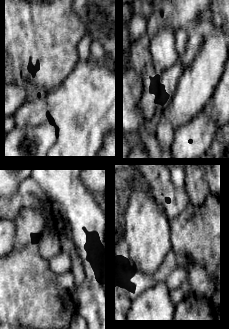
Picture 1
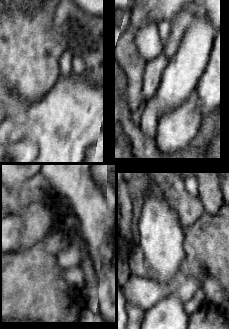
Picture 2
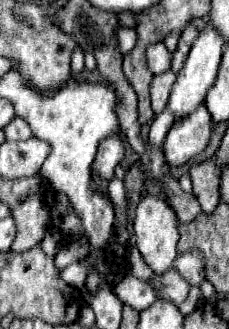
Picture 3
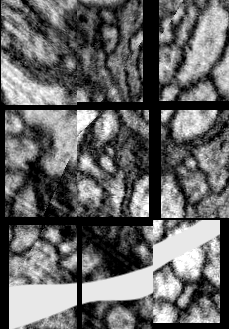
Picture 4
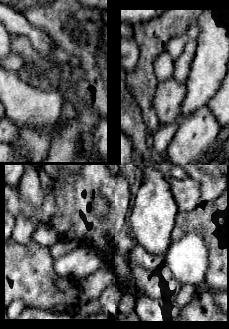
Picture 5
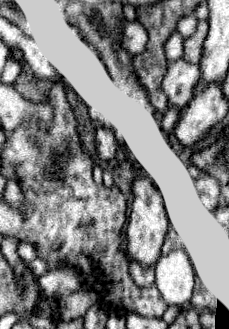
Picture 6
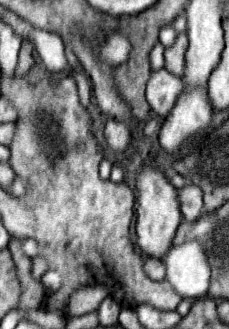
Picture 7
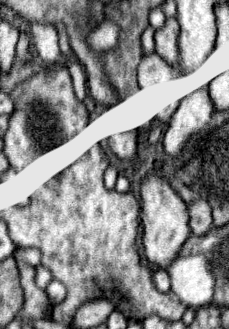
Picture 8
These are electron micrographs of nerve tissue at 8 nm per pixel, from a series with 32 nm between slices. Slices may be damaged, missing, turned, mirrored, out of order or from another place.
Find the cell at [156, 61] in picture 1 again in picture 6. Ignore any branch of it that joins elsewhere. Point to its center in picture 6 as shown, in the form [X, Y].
[174, 48]

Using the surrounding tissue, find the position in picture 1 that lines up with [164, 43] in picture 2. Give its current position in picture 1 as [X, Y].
[180, 51]

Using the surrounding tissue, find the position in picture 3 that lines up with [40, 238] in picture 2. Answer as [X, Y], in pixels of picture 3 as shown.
[40, 237]

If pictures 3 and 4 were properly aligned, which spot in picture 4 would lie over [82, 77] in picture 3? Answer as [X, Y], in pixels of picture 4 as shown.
[76, 74]

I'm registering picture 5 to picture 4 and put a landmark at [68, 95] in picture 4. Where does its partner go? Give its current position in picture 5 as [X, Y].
[67, 99]

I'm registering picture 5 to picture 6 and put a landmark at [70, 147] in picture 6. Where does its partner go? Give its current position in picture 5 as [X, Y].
[71, 139]

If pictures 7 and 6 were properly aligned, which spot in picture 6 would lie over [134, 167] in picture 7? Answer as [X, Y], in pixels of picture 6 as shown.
[125, 172]

